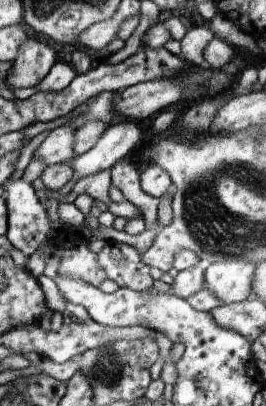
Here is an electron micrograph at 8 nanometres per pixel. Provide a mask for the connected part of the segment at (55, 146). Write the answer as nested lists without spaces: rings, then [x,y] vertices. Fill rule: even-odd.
[[[63,125],[51,131],[46,140],[34,151],[32,160],[41,161],[46,166],[69,162],[73,157],[74,129]]]

